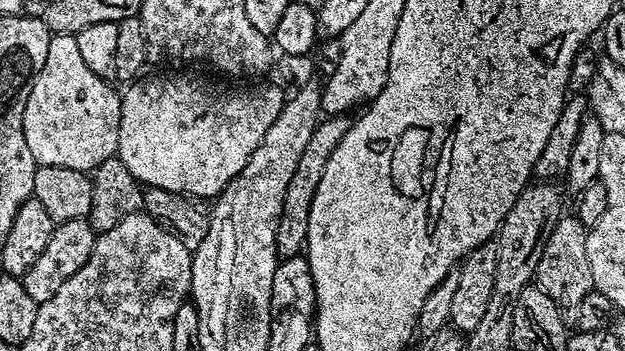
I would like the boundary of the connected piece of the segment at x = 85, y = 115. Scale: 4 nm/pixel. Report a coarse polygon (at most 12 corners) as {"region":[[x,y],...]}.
{"region":[[51,37],[22,123],[35,163],[117,155],[119,91]]}

